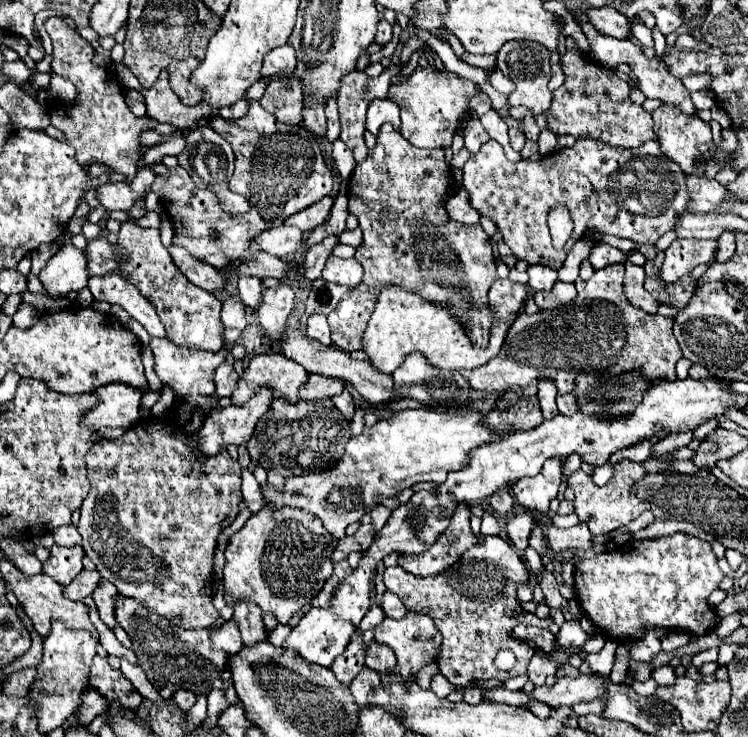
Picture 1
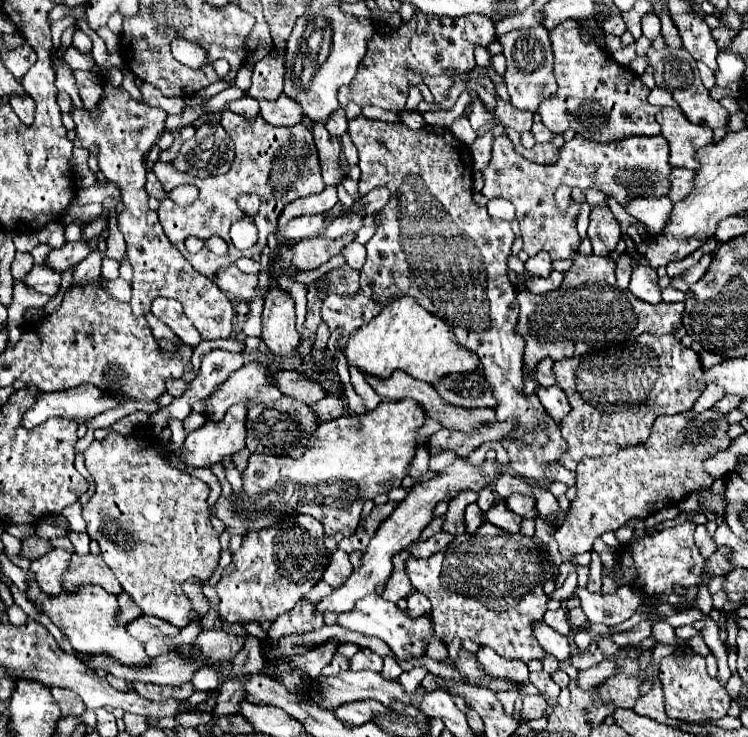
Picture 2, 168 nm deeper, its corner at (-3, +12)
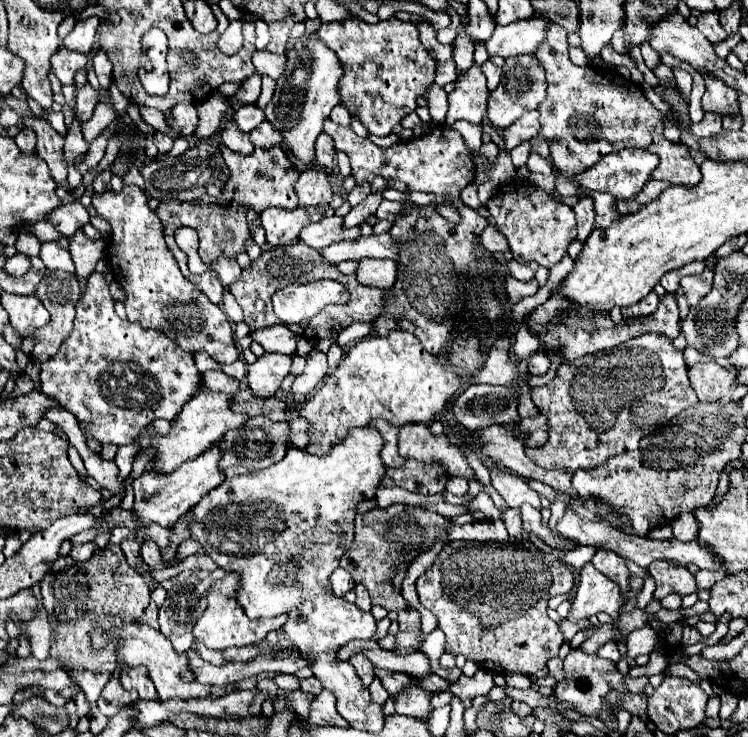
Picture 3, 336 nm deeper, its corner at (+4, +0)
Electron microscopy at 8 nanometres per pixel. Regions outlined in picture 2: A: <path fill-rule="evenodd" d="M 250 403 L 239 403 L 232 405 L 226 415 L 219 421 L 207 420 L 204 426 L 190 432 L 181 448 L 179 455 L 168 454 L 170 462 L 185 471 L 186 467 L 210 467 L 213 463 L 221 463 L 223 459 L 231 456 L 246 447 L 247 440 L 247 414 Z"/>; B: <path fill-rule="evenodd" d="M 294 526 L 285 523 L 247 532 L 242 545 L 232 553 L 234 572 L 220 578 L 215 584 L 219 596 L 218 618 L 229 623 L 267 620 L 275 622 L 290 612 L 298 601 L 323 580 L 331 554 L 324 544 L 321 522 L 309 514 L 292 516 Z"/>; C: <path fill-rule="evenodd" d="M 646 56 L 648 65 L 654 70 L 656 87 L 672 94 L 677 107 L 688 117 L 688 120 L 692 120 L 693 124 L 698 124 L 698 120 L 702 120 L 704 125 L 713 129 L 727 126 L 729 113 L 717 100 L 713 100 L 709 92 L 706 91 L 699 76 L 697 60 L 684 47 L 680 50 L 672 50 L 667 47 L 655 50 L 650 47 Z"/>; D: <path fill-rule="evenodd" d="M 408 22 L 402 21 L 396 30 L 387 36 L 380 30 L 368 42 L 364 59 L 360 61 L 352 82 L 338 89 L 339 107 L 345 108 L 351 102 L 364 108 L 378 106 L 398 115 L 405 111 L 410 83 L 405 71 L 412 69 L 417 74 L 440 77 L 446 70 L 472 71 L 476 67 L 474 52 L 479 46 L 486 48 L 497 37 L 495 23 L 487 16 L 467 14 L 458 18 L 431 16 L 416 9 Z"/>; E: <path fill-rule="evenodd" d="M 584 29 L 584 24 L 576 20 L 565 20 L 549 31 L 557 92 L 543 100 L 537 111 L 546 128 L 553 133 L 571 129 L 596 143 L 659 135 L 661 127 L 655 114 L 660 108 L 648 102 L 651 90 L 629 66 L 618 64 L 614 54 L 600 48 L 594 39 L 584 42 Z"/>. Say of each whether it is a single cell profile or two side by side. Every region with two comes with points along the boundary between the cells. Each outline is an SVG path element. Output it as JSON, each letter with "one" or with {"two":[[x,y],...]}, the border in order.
{"A":"one","B":"one","C":"one","D":"one","E":"one"}

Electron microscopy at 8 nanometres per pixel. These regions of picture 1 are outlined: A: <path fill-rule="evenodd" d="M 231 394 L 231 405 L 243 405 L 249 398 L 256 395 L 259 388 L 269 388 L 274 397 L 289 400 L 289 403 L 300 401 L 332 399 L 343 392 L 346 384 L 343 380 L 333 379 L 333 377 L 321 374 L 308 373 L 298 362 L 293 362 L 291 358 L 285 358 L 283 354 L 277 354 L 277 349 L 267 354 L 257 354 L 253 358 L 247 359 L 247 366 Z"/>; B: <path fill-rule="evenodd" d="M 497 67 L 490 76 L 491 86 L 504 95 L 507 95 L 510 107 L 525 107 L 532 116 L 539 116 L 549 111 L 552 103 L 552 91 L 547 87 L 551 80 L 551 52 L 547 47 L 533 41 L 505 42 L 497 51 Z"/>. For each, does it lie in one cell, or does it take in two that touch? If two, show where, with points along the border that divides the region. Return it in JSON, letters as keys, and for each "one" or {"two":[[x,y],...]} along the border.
{"A":{"two":[[309,373],[305,382],[297,390],[297,397],[299,399]]},"B":{"two":[[495,68],[513,82],[513,89],[507,96]]}}

